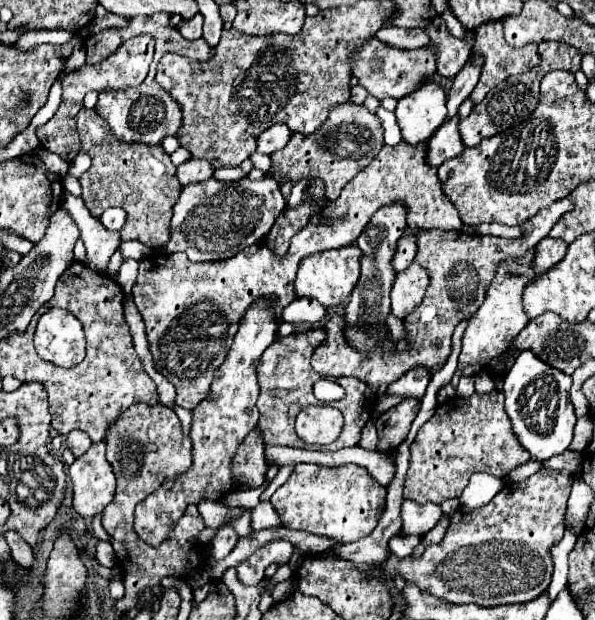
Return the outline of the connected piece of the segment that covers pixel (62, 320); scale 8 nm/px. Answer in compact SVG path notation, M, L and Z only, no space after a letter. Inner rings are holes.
M50 308L40 316L34 332L34 344L44 360L64 368L76 366L84 360L86 340L82 324L64 310Z

